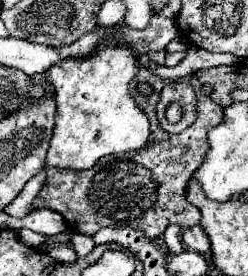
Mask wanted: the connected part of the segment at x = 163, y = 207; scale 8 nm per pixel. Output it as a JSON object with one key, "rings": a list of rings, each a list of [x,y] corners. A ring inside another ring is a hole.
{"rings":[[[140,66],[138,83],[152,84],[154,92],[148,98],[133,95],[137,104],[142,106],[150,120],[150,140],[142,150],[132,152],[130,160],[110,160],[104,156],[90,170],[60,170],[46,168],[46,182],[42,184],[38,196],[32,202],[32,208],[50,208],[60,212],[70,230],[86,236],[94,236],[100,228],[134,228],[140,230],[146,238],[156,240],[164,234],[170,224],[178,224],[182,228],[196,226],[200,222],[200,212],[186,200],[186,184],[192,178],[196,166],[204,160],[208,152],[206,134],[210,128],[218,126],[224,118],[224,108],[202,94],[201,83],[195,75],[184,78],[184,82],[192,84],[196,93],[196,120],[180,134],[164,132],[156,118],[156,104],[160,90],[166,80],[160,80],[148,69]]]}

